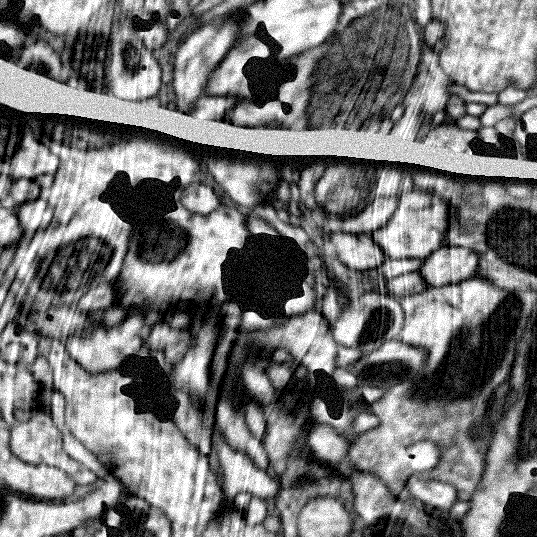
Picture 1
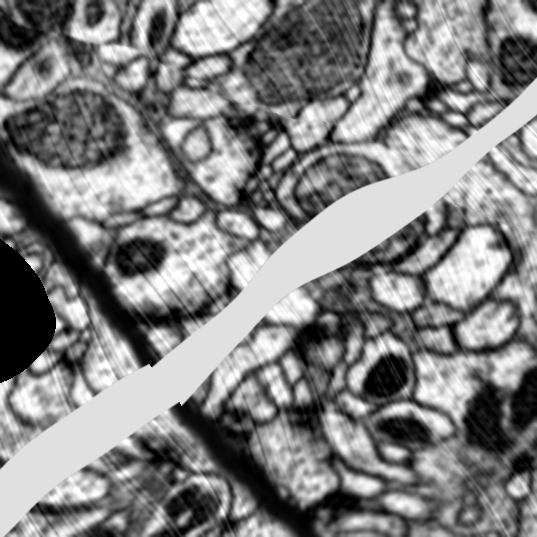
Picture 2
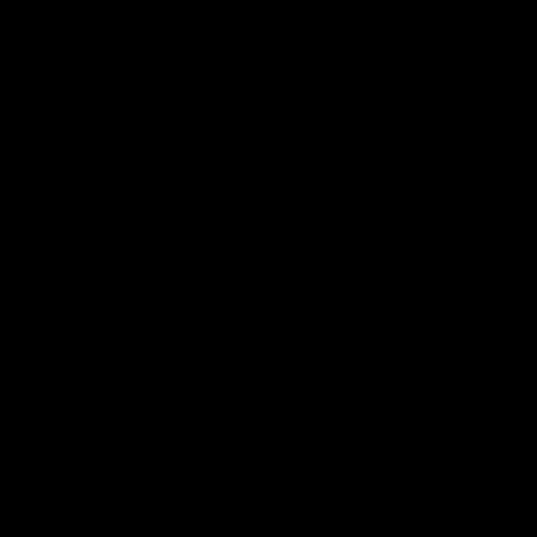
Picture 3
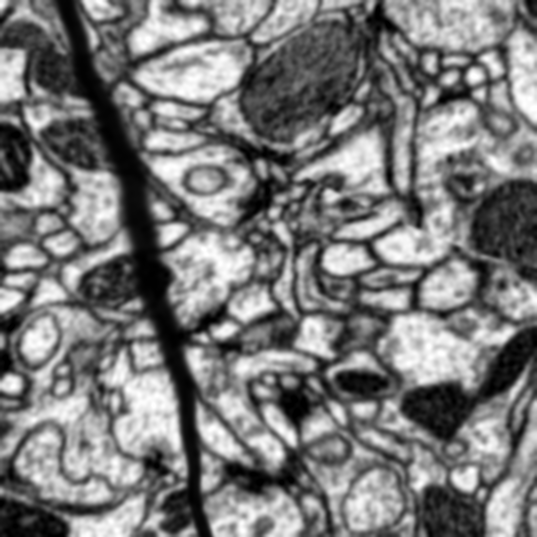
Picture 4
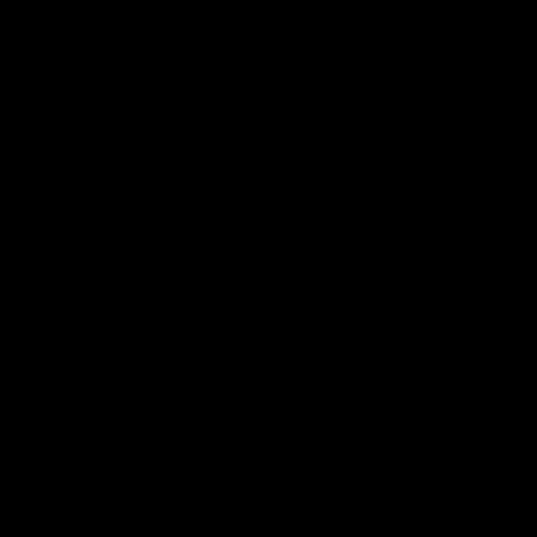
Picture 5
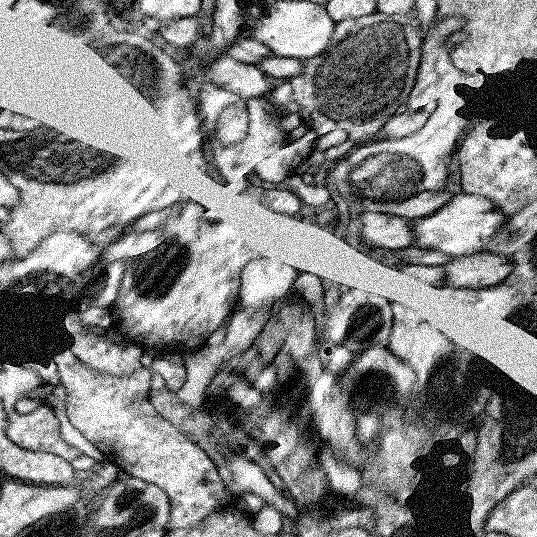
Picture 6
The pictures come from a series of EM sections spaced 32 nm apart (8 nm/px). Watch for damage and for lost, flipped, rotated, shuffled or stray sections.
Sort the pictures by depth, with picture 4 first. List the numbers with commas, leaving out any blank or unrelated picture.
4, 1, 6, 2

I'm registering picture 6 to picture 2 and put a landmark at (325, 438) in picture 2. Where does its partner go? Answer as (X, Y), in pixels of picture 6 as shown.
(315, 418)

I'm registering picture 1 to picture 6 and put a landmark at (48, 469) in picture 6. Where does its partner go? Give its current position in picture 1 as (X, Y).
(51, 484)

